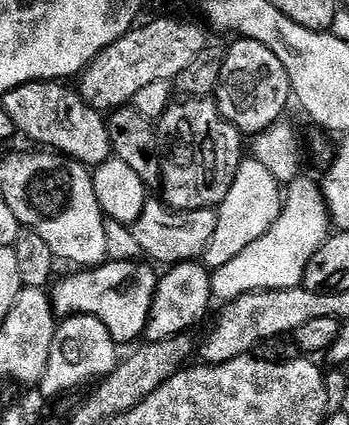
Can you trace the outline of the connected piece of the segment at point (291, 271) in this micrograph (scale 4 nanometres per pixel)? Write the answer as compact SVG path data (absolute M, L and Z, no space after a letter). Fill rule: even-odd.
M299 175L285 186L282 213L274 226L263 237L256 239L252 247L244 247L232 263L213 270L210 278L210 292L219 302L229 303L245 293L258 293L262 289L296 289L302 284L302 276L319 247L323 245L332 232L330 213L326 210L326 200L322 194L321 184L317 180L309 181L306 175Z

